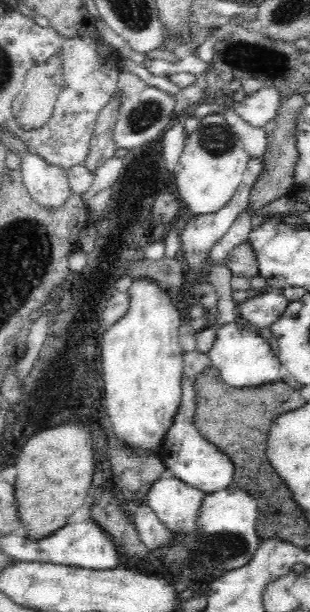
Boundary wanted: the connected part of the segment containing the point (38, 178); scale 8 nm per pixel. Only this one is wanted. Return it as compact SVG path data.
M35 152L21 154L21 175L32 200L43 207L58 207L72 194L68 170L49 164Z

